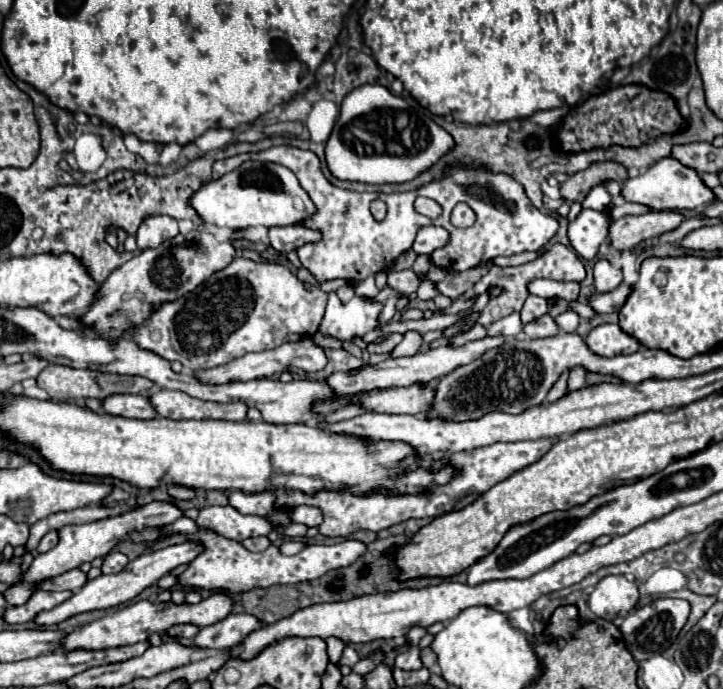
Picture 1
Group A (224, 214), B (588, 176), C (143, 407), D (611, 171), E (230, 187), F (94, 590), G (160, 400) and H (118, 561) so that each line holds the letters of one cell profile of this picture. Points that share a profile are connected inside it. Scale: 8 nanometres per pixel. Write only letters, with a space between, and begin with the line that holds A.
A E
B D
C
F
G
H

